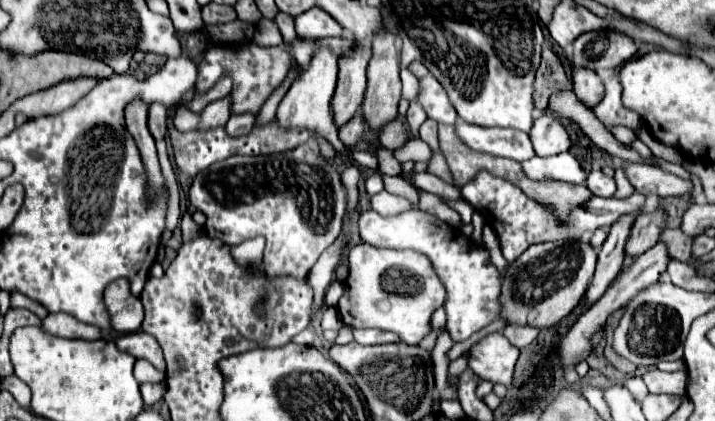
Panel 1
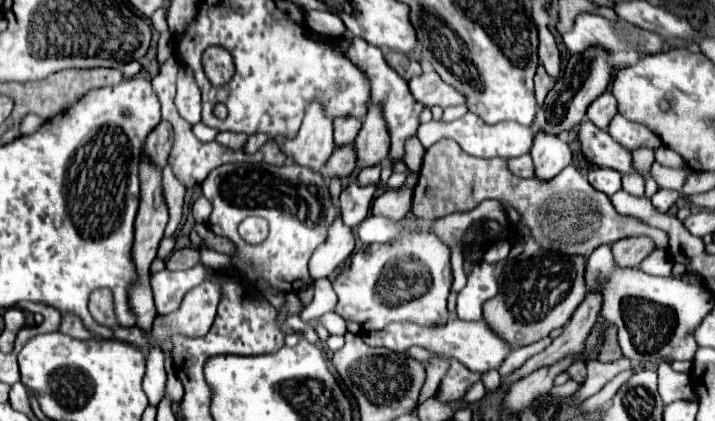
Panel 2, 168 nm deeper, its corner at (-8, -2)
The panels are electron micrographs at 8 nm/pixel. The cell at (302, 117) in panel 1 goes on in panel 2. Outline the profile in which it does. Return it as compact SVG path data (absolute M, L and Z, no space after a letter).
M311 101L299 133L295 137L277 137L275 141L283 153L293 157L295 163L319 171L335 149L333 119L327 117L319 101Z

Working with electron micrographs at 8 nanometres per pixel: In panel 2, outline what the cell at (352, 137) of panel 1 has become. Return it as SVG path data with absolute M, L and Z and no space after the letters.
M353 143L349 145L343 145L343 147L337 147L333 151L333 157L327 161L327 165L323 167L323 175L327 179L331 177L349 177L353 171L357 169L357 151L353 151Z

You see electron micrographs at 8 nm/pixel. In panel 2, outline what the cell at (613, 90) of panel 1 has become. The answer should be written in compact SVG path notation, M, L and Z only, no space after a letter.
M617 113L613 117L613 121L609 123L609 135L621 143L625 149L633 151L637 147L651 147L651 149L657 149L661 145L661 139L651 131L647 129L645 125L641 123L631 123L627 121L625 117L621 117L621 113Z

